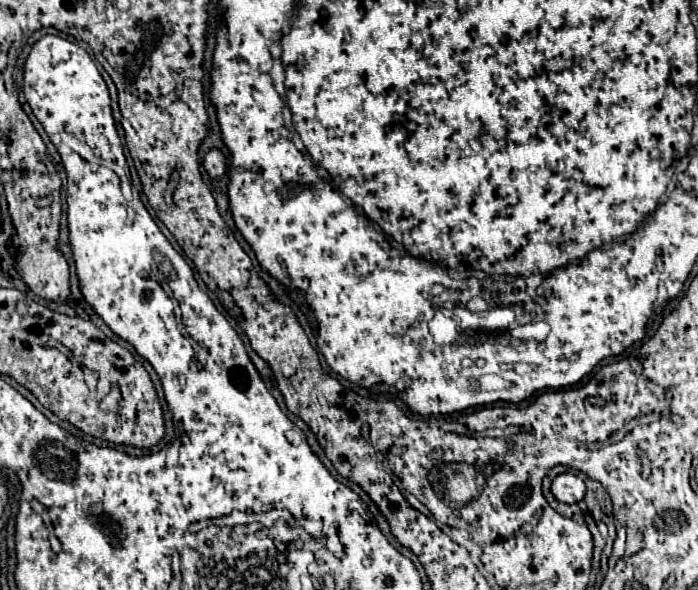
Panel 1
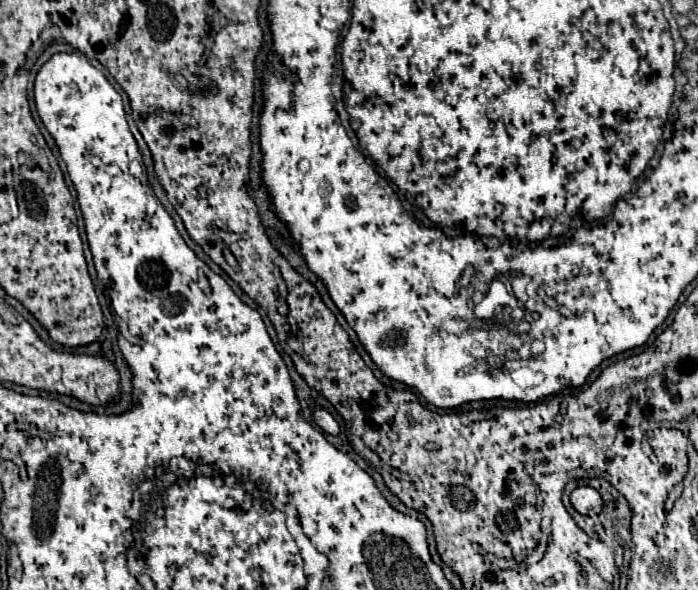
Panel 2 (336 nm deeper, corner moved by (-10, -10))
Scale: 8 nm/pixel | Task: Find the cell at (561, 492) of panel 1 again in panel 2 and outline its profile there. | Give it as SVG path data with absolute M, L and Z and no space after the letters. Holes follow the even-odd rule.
M578 486L570 494L570 502L572 502L574 510L584 514L584 516L596 516L602 510L600 494L594 488L590 488L590 486Z

